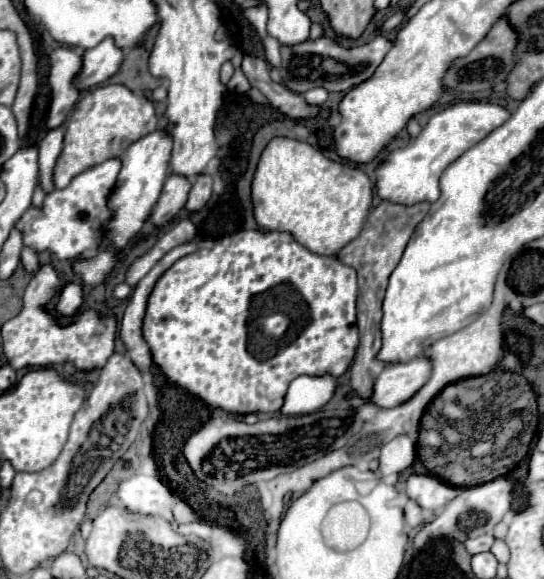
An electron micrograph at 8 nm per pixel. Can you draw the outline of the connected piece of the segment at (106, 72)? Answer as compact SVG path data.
M107 37L103 43L83 53L83 71L75 79L77 87L89 89L93 85L105 83L121 69L123 61L125 61L125 49L117 47L115 41Z

